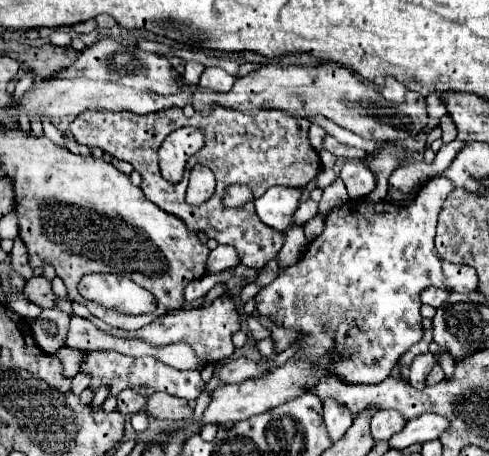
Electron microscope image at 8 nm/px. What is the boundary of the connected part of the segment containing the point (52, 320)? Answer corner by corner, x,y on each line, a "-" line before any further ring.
59,307
43,309
33,325
35,343
45,353
55,353
59,347
65,345
65,335
69,329
69,315

